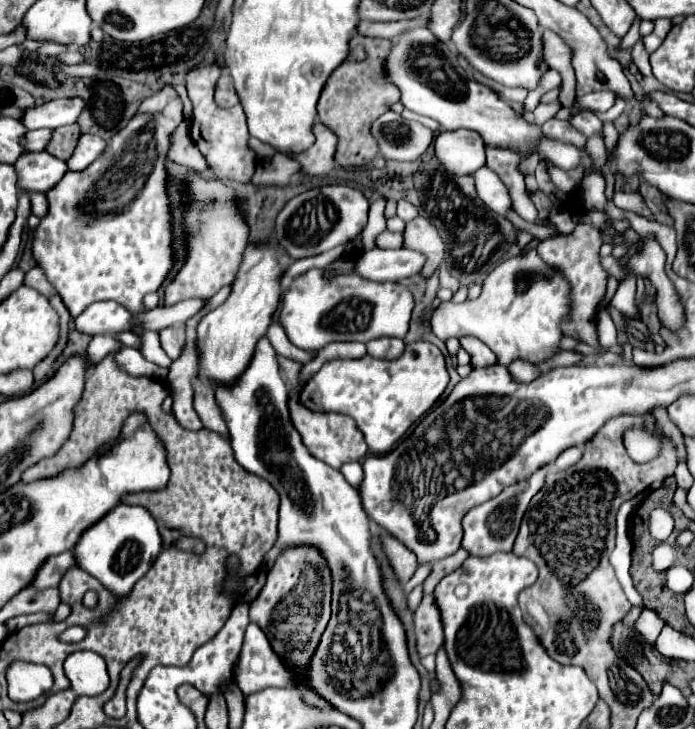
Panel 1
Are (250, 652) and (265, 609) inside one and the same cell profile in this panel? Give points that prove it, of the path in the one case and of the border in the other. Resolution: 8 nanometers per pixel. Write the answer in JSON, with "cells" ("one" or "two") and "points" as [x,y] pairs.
{"cells":"two","points":[[250,622],[255,622],[263,629],[263,633],[267,636],[276,656],[279,656],[280,660],[283,660],[283,663],[298,677]]}

